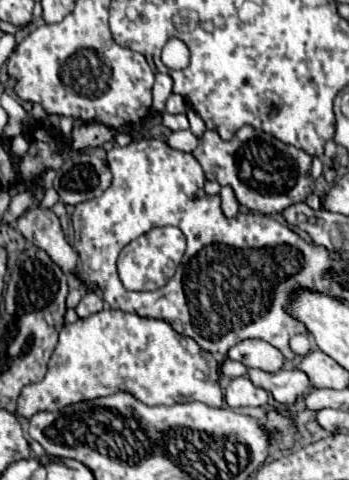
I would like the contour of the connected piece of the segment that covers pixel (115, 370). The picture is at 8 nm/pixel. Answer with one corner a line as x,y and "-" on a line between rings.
104,308
60,330
60,340
50,356
46,376
22,388
16,414
32,418
44,410
62,410
68,404
112,396
120,390
148,406
192,400
220,406
218,364
204,350
198,350
200,346
192,338
178,334
164,320

